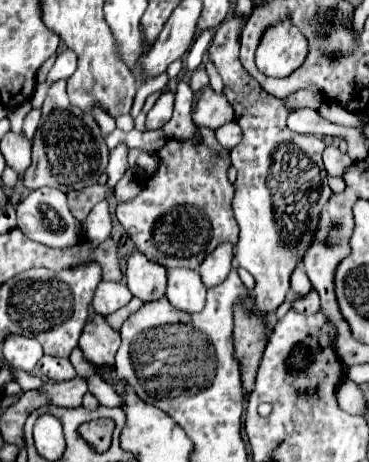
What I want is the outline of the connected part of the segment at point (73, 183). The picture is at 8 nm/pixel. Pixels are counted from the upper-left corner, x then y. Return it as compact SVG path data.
M59 80L51 86L41 112L41 124L33 142L33 164L27 168L23 184L31 190L51 186L59 188L61 192L97 184L99 176L105 172L109 150L95 118L69 104L65 94L65 80Z

